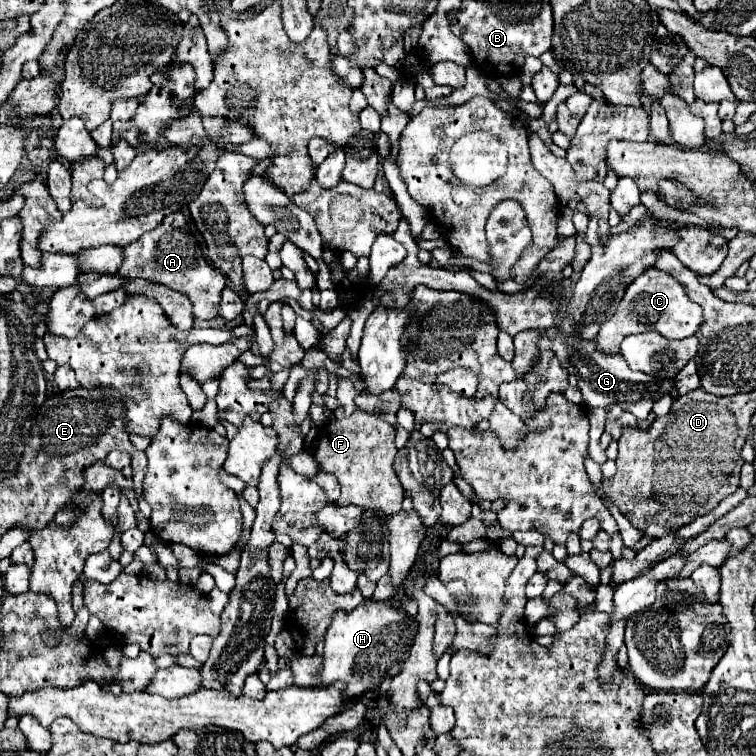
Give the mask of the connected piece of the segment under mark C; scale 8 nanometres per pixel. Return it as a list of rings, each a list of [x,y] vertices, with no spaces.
[[[650,267],[650,271],[644,271],[638,279],[634,279],[634,283],[630,283],[626,295],[618,303],[616,313],[606,323],[602,323],[596,337],[596,347],[606,355],[616,355],[626,335],[652,329],[666,339],[684,339],[694,335],[700,323],[702,323],[702,307],[690,301],[682,283],[678,283],[672,275],[666,275],[664,271]]]

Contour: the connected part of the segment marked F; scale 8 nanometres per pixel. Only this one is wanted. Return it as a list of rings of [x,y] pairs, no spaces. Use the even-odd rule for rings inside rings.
[[[356,409],[348,417],[332,419],[318,427],[318,443],[314,449],[314,459],[324,473],[336,475],[342,493],[336,501],[338,505],[360,505],[368,509],[380,509],[386,515],[402,511],[402,485],[392,467],[396,457],[394,445],[396,431],[392,425],[382,421],[376,413]]]

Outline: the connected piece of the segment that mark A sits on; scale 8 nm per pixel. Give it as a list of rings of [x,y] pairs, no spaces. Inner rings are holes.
[[[182,211],[166,215],[166,219],[154,231],[148,231],[136,243],[122,247],[122,253],[124,253],[124,263],[118,269],[122,277],[128,277],[128,279],[140,277],[152,283],[166,285],[168,289],[188,295],[188,299],[194,305],[192,311],[196,319],[216,317],[220,293],[226,287],[226,277],[206,261],[202,247]]]

